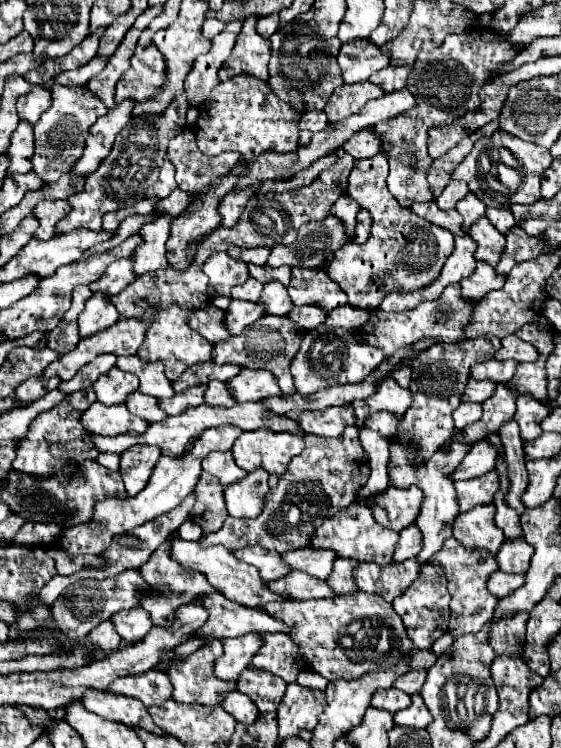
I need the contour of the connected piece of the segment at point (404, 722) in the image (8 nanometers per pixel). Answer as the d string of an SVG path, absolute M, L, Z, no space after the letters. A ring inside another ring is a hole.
M414 694L410 698L412 698L412 706L396 712L394 722L400 726L408 726L408 728L426 728L432 722L432 716L430 716L428 708L424 706L422 696Z

